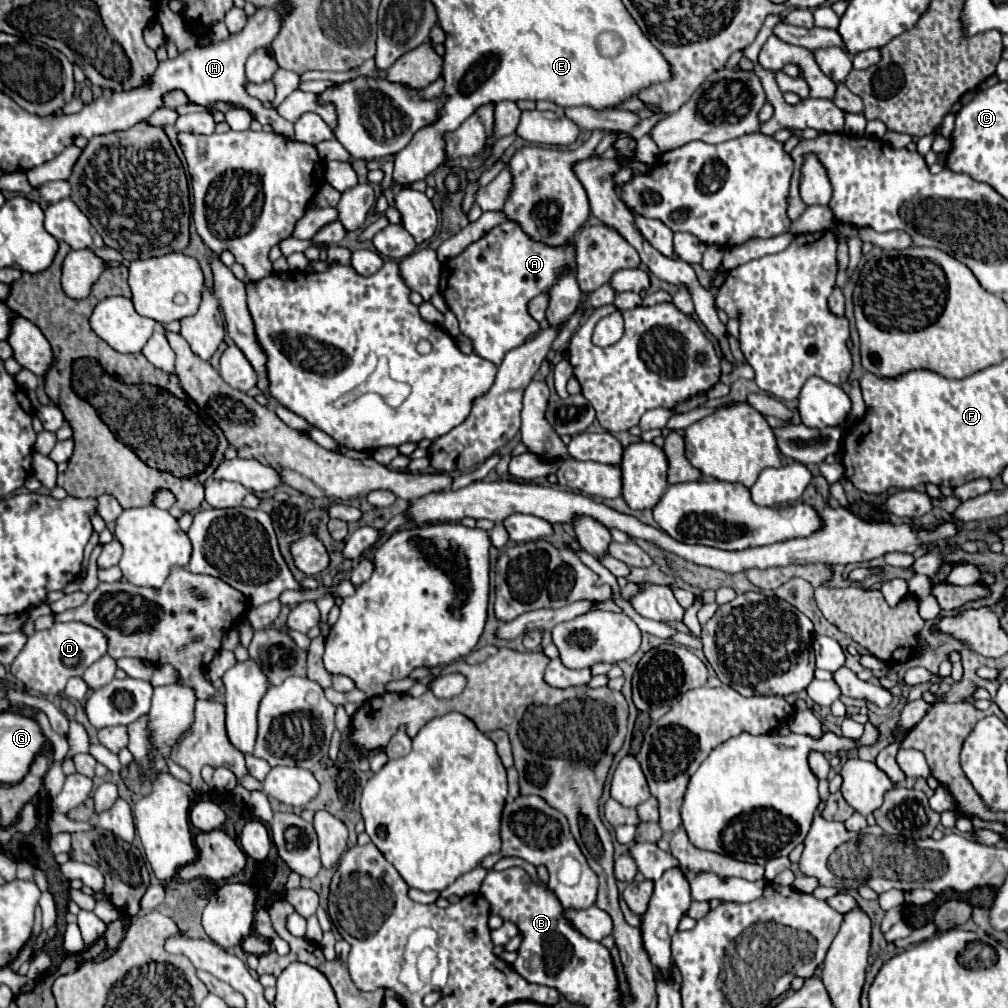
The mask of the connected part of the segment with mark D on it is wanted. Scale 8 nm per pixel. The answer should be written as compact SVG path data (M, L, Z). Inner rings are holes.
M57 622L51 630L39 630L27 638L27 644L19 656L11 662L9 672L31 692L37 694L61 694L65 684L73 676L83 676L83 672L107 654L107 636L83 622Z

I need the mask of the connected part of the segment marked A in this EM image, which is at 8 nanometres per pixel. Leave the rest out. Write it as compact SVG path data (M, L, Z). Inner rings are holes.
M509 220L441 264L439 294L457 316L461 334L473 342L475 354L499 366L509 350L539 332L539 322L531 318L527 304L533 296L547 292L565 268L575 274L573 240L565 246L547 246L529 238L517 222Z

